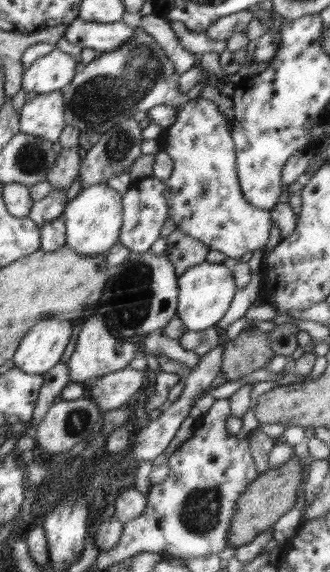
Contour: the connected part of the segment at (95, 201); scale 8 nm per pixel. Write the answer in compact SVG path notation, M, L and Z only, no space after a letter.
M106 183L93 184L80 189L63 210L65 219L66 247L82 256L98 256L108 252L118 240L118 232L123 223L123 206L120 193Z

